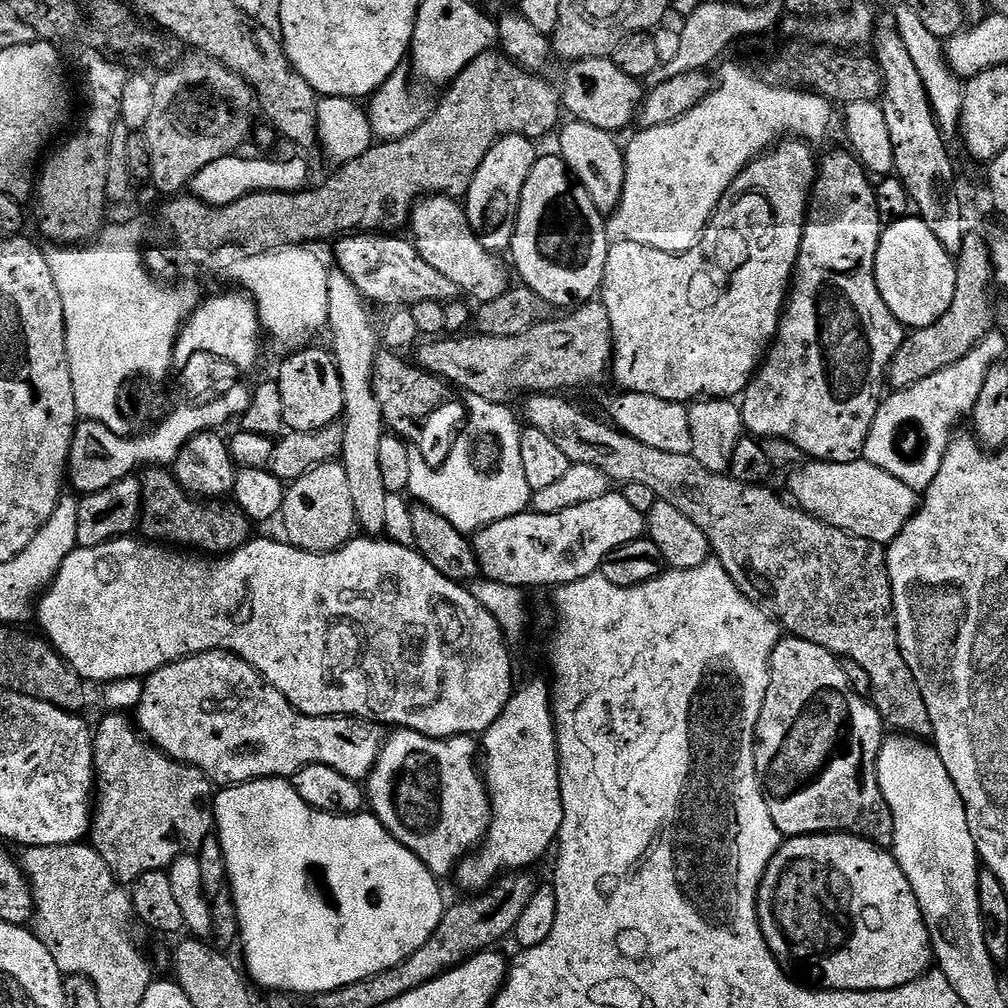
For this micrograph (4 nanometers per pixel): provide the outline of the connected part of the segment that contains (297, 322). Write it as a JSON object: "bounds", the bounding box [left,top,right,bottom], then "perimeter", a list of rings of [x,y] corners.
{"bounds":[239,246,329,340],"perimeter":[[[297,246],[295,248],[277,248],[275,252],[265,252],[263,256],[249,256],[239,261],[240,284],[247,295],[256,302],[256,313],[261,321],[280,338],[300,340],[311,332],[328,324],[328,274],[329,265],[326,266],[314,253],[311,247]]]}

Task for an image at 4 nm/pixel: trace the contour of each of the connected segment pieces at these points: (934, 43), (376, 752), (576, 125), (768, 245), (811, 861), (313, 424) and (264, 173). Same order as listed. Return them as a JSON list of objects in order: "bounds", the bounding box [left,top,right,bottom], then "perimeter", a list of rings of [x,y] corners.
[{"bounds":[894,2,964,138],"perimeter":[[[900,2],[894,13],[894,19],[898,26],[898,34],[902,34],[902,42],[922,78],[922,86],[926,88],[926,94],[930,100],[932,112],[936,116],[940,130],[945,137],[952,138],[957,135],[960,127],[960,115],[962,114],[962,102],[964,101],[964,84],[961,77],[955,76],[952,68],[948,65],[948,59],[944,56],[945,45],[939,40],[937,33],[927,28],[922,23],[922,18],[906,2]]]},{"bounds":[134,652,386,786],"perimeter":[[[230,652],[188,656],[147,677],[134,720],[145,737],[167,756],[202,770],[216,786],[291,778],[311,764],[330,766],[346,778],[364,782],[386,745],[385,729],[373,721],[354,716],[304,716],[279,690],[267,684],[254,666]]]},{"bounds":[559,120,626,214],"perimeter":[[[572,120],[559,129],[559,155],[564,157],[568,168],[581,186],[590,194],[594,206],[605,214],[615,212],[622,202],[624,183],[626,182],[626,166],[624,165],[624,148],[617,137],[606,130],[598,130],[598,126],[590,126],[581,120]]]},{"bounds":[602,138,818,402],"perimeter":[[[788,138],[783,142],[777,143],[775,147],[764,153],[762,156],[756,157],[752,163],[747,164],[738,174],[738,178],[726,190],[726,194],[722,198],[722,202],[716,208],[716,213],[712,216],[712,221],[708,223],[708,229],[705,230],[703,238],[698,246],[694,246],[689,252],[675,253],[663,252],[662,250],[654,250],[650,246],[638,246],[638,242],[626,242],[625,240],[615,241],[608,249],[608,257],[606,258],[606,274],[604,275],[604,287],[602,289],[602,303],[606,314],[610,314],[610,326],[612,327],[612,366],[610,369],[611,375],[616,375],[616,380],[621,384],[621,389],[624,392],[637,392],[638,394],[646,394],[653,396],[659,400],[674,400],[677,402],[695,402],[701,398],[736,398],[743,393],[744,389],[752,382],[752,377],[758,371],[758,365],[762,360],[762,353],[766,346],[771,345],[776,339],[776,332],[780,328],[780,318],[786,307],[786,297],[790,292],[790,285],[794,279],[796,270],[796,259],[800,253],[800,243],[802,242],[802,234],[804,233],[804,222],[808,214],[808,205],[812,195],[812,186],[816,183],[816,173],[818,171],[817,157],[812,157],[812,152],[807,143],[799,138]]]},{"bounds":[756,832,934,992],"perimeter":[[[830,832],[785,839],[762,878],[756,909],[774,958],[781,966],[800,968],[820,990],[889,992],[914,982],[934,964],[932,939],[902,866],[889,849],[863,836]]]},{"bounds":[278,347,344,432],"perimeter":[[[327,347],[304,348],[296,352],[280,368],[278,377],[282,406],[284,407],[284,422],[294,432],[321,432],[324,428],[331,428],[344,414],[344,387],[340,371],[336,365],[336,358]]]},{"bounds":[189,154,310,208],"perimeter":[[[233,154],[210,162],[200,170],[189,184],[191,195],[206,202],[212,208],[221,208],[236,202],[251,192],[300,192],[310,184],[310,166],[302,158],[286,160],[268,160],[266,158],[242,158],[243,155]]]}]

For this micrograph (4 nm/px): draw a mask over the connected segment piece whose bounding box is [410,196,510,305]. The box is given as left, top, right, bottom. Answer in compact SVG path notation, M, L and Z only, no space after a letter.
M432 196L422 200L412 212L411 239L421 258L430 262L438 274L450 278L450 282L454 282L454 286L458 286L465 297L473 296L468 298L477 305L494 302L494 298L502 298L502 294L506 294L510 287L508 272L500 261L503 259L478 242L476 232L468 221L467 211L456 204L459 203L450 196Z

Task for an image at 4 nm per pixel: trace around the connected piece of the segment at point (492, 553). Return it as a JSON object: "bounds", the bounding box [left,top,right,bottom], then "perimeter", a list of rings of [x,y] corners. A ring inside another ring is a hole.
{"bounds":[474,494,646,590],"perimeter":[[[609,494],[558,514],[519,512],[517,516],[480,529],[475,533],[474,547],[487,579],[521,590],[552,590],[597,575],[605,560],[620,548],[641,539],[645,532],[646,517],[638,514],[622,494]]]}

